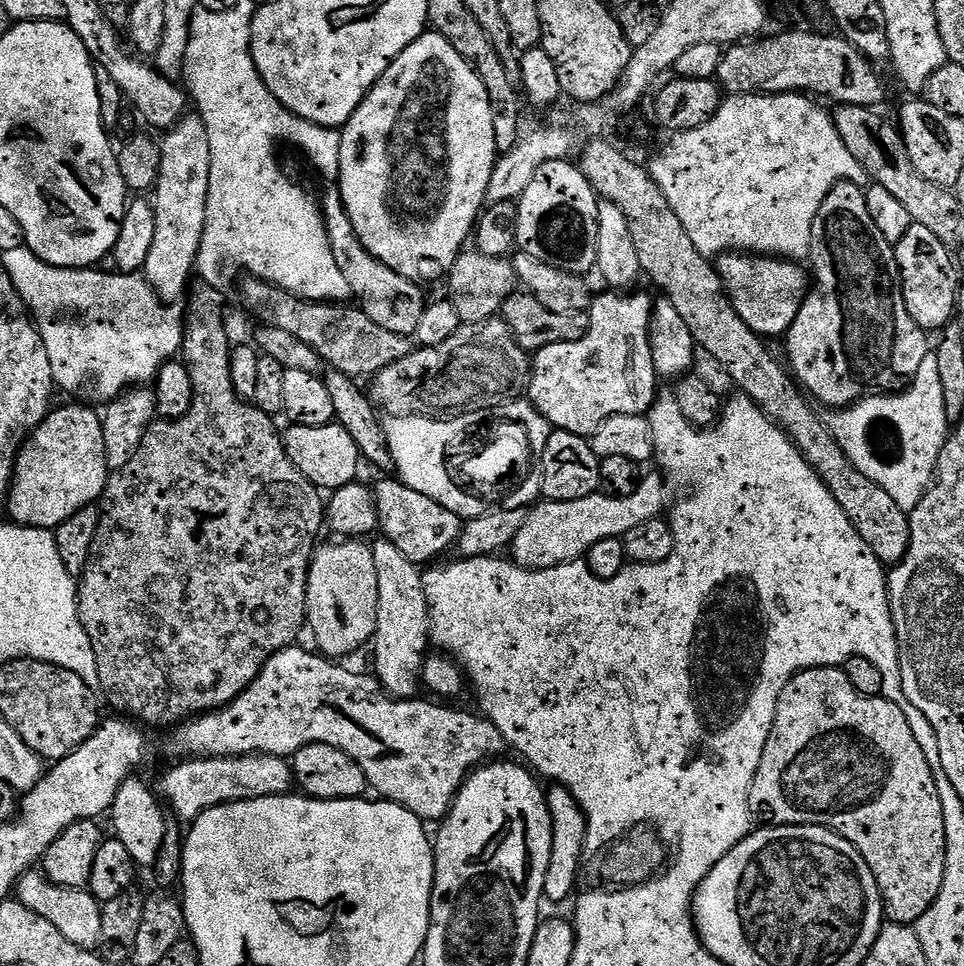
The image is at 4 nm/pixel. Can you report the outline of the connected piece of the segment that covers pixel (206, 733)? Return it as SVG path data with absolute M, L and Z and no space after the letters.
M293 646L283 648L278 654L274 654L266 662L266 666L258 674L258 678L254 678L254 682L244 691L238 698L234 698L234 702L230 702L224 708L219 708L217 712L205 712L203 716L198 716L190 720L184 721L175 729L176 732L168 740L168 748L174 755L184 758L207 758L209 756L255 756L261 752L267 756L283 756L291 758L296 755L299 748L305 748L308 744L329 744L338 750L342 750L342 754L349 756L354 763L360 767L362 774L368 780L369 789L377 797L390 800L394 804L400 804L406 810L413 812L416 817L425 822L443 821L448 815L456 795L460 793L460 787L464 785L466 777L475 772L477 768L495 761L500 751L506 748L502 734L498 730L498 726L494 726L491 720L483 715L475 716L472 712L459 712L456 708L447 708L447 703L433 702L431 699L420 700L421 698L413 698L410 700L397 700L395 696L389 696L383 688L380 687L375 675L368 674L363 676L360 672L351 672L348 668L339 668L339 663L333 662L329 657L321 654L319 651L311 650L307 652L301 646Z

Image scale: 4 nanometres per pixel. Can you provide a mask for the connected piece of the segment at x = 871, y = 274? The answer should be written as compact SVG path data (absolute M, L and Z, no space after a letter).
M843 180L834 186L826 202L822 202L822 210L818 210L818 218L814 218L812 231L810 272L814 283L804 297L802 310L798 310L798 318L794 318L786 334L786 364L791 375L817 405L825 404L828 410L847 408L849 404L870 396L905 391L922 367L922 358L930 354L929 333L919 328L914 318L910 318L910 310L906 310L904 291L900 289L896 249L882 238L878 226L874 226L870 210L866 210L864 194L865 189L861 185Z

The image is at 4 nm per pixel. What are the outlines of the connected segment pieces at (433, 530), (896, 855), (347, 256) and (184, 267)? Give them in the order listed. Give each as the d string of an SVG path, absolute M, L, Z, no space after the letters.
M380 478L374 484L374 491L380 519L379 531L383 539L394 542L394 546L398 546L398 550L402 550L410 562L424 566L436 562L447 548L457 547L462 527L461 516L446 510L446 506L438 506L434 498L426 498L424 492L406 486L398 478Z
M843 667L811 668L799 672L790 678L790 682L786 682L786 690L782 690L782 698L778 698L778 710L774 714L774 726L770 730L766 750L762 750L762 762L758 762L758 770L750 786L750 814L753 821L764 826L813 824L819 828L828 828L853 844L878 882L880 896L884 899L884 915L891 923L915 926L918 918L922 918L922 914L934 906L938 890L942 890L942 878L946 878L946 822L942 822L942 798L938 798L938 786L934 782L930 762L926 762L926 754L922 754L922 746L918 746L918 738L914 738L910 722L906 722L903 708L885 700L883 696L858 694L858 690L850 686L850 678L846 678Z
M332 186L324 200L322 196L319 206L330 238L330 248L334 250L334 260L338 262L338 270L342 270L342 274L346 274L346 280L350 282L355 303L377 326L394 334L415 337L426 307L425 289L410 278L402 278L402 274L390 270L390 266L378 262L366 251L358 234L354 232L350 214L346 212L346 206L340 197L339 187Z
M188 114L175 126L167 129L165 136L168 137L160 144L160 173L154 189L157 225L154 242L151 243L142 275L156 291L160 301L164 304L175 305L185 299L186 293L193 283L196 272L196 256L200 252L202 234L206 226L206 194L210 190L210 134L206 134L206 126L199 115Z

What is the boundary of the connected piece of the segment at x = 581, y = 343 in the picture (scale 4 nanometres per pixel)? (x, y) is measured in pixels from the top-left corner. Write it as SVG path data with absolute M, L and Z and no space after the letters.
M608 290L605 291L605 296L597 295L590 309L588 333L581 340L546 346L535 353L532 360L532 380L528 383L526 396L534 408L552 423L553 429L588 438L598 430L598 426L602 426L606 418L614 414L642 416L656 403L658 377L654 370L654 358L650 358L648 337L648 323L652 321L654 300L640 291L621 294L616 290Z

